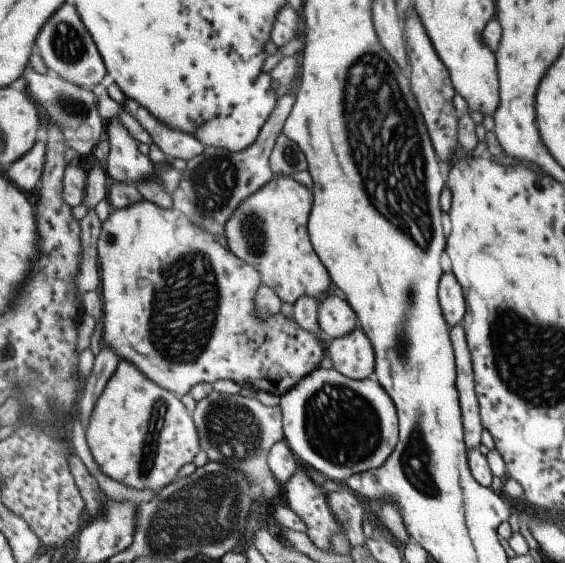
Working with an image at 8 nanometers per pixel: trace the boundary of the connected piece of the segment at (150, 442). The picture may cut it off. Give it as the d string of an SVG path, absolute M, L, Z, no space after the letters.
M119 361L89 414L84 440L99 472L115 482L135 490L157 491L178 477L179 469L193 461L200 443L192 416L179 398L145 379L132 365Z

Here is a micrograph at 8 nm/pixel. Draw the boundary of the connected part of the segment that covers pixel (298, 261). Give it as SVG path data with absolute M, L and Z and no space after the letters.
M290 177L269 180L246 197L224 227L227 249L233 257L255 268L260 282L270 288L281 303L293 305L297 298L317 299L329 288L327 270L307 240L307 216L312 192Z

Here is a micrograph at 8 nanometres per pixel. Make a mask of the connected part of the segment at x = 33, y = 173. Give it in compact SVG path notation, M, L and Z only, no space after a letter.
M35 142L29 153L14 161L3 175L19 191L29 192L29 190L35 189L42 174L44 152L44 144Z

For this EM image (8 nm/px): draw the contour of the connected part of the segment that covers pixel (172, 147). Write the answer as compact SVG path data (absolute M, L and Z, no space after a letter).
M125 97L121 106L149 134L152 143L167 157L168 161L178 159L188 162L204 152L205 146L195 137L181 133L179 130L171 131L133 100Z

